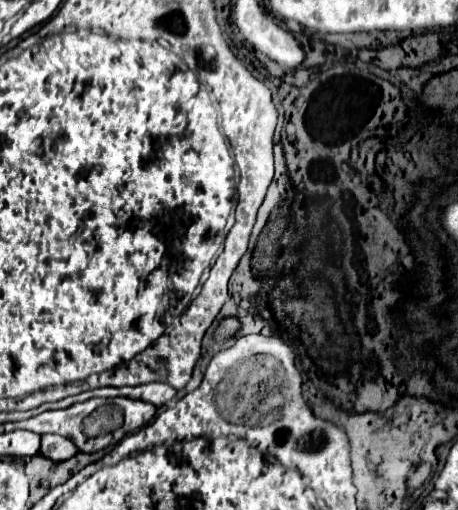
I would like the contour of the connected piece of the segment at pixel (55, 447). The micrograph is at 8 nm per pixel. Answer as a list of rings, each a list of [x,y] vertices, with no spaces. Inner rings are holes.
[[[42,434],[42,444],[40,444],[40,454],[44,458],[50,458],[54,462],[68,460],[78,454],[78,448],[72,446],[68,438],[56,436],[56,434]]]

